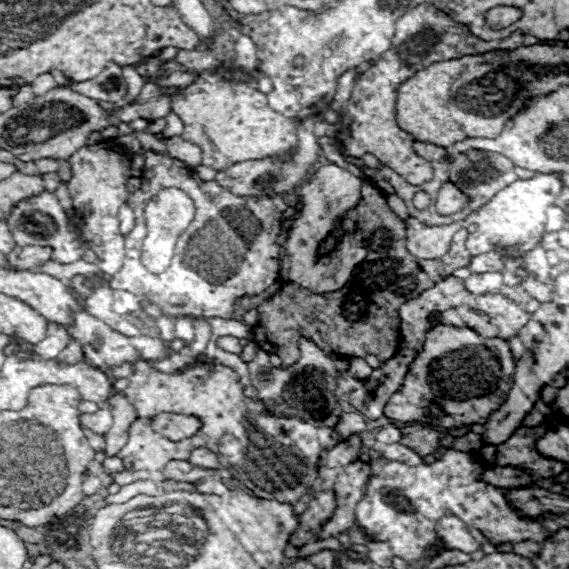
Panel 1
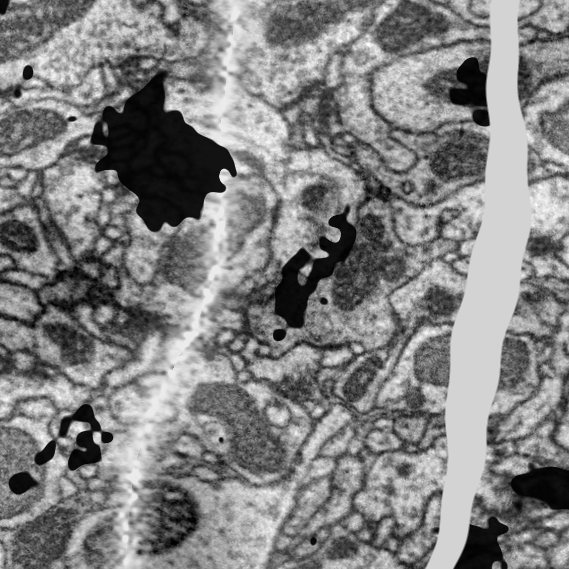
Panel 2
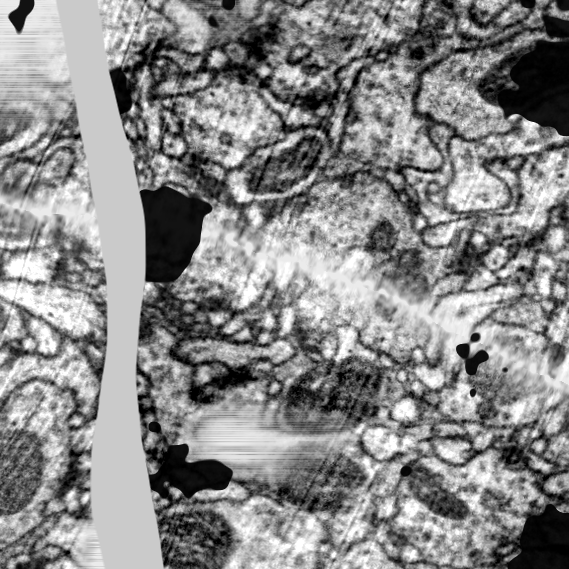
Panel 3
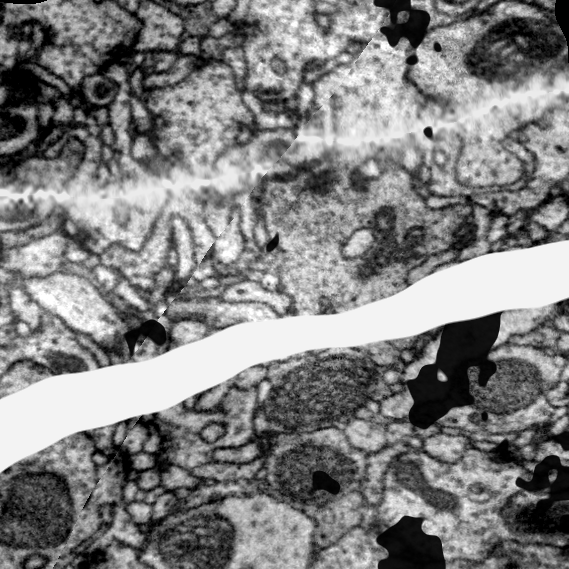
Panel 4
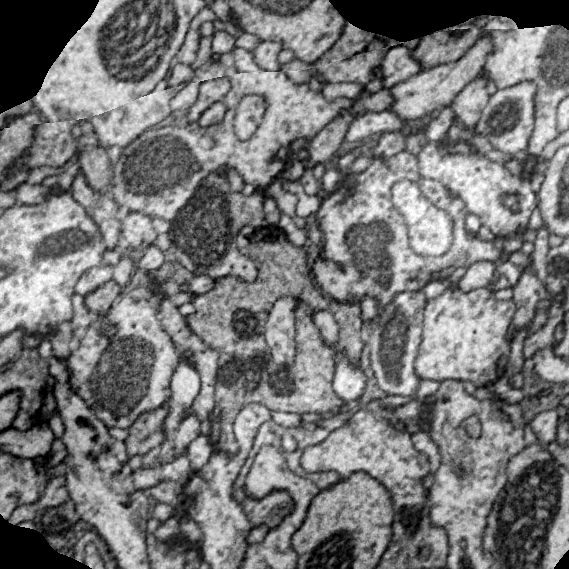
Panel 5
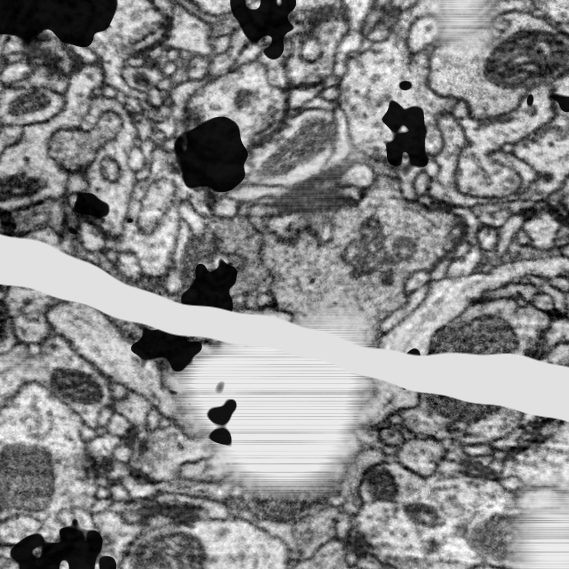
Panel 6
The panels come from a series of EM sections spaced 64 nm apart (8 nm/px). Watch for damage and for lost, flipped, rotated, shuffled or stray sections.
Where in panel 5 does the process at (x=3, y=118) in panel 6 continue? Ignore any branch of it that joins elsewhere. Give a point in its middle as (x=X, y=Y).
(x=567, y=199)

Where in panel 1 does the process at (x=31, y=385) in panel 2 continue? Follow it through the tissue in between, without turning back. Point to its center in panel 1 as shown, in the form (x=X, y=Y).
(x=21, y=372)

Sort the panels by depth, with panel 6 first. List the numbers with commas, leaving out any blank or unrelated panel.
6, 4, 3, 5, 1, 2

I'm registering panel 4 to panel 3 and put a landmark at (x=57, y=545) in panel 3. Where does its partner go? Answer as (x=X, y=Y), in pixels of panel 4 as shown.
(x=119, y=543)

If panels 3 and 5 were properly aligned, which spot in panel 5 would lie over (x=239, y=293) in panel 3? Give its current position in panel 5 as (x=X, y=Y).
(x=341, y=215)

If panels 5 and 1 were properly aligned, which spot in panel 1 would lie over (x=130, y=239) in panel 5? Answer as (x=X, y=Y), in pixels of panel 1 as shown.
(x=354, y=448)

